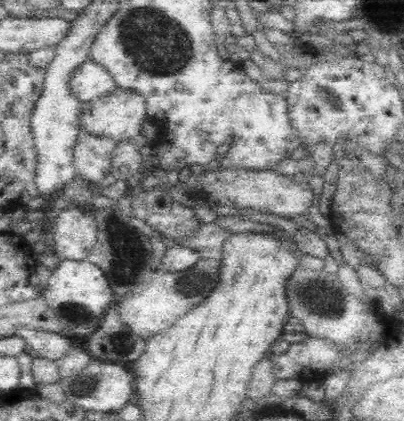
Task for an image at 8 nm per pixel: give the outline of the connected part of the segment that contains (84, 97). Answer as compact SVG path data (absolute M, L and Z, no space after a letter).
M90 60L81 65L72 81L72 91L84 103L94 102L119 90L112 74Z

